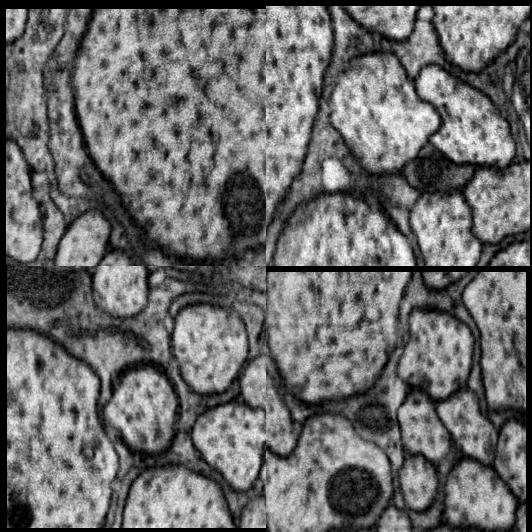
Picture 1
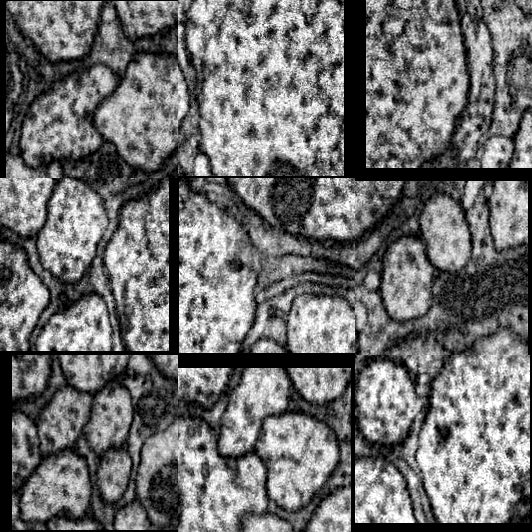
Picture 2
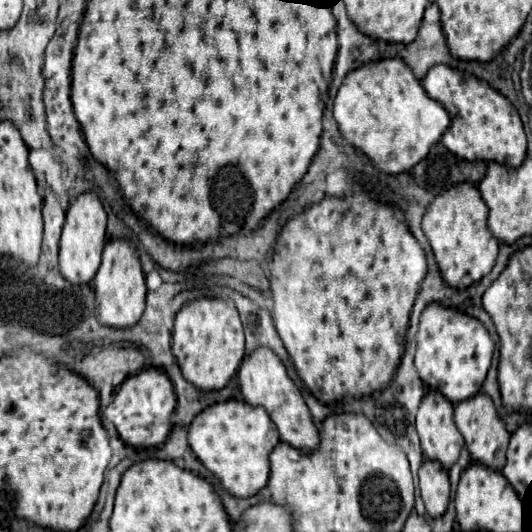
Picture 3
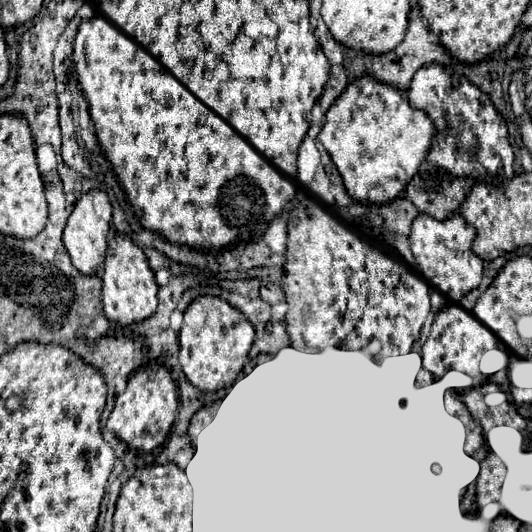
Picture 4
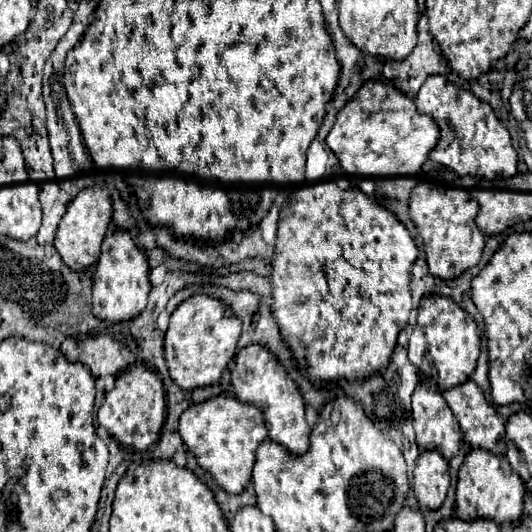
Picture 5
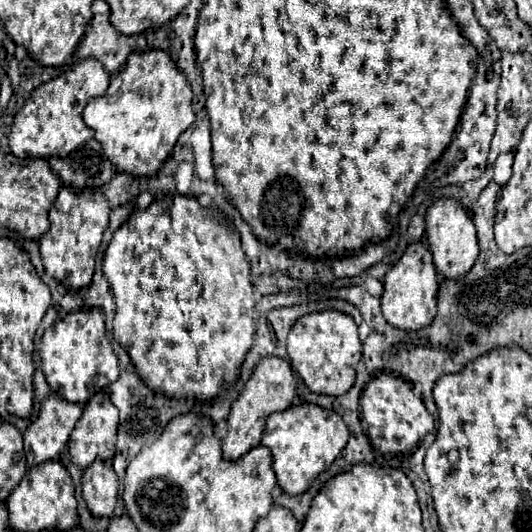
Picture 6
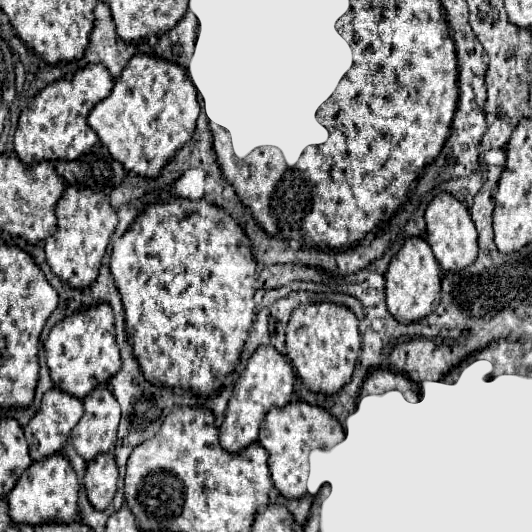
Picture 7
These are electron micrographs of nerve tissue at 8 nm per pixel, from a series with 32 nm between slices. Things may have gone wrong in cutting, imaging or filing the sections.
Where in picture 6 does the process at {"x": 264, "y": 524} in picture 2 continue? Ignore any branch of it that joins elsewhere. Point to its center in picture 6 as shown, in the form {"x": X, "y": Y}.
{"x": 278, "y": 531}

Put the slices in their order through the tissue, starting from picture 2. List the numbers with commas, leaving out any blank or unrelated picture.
2, 3, 7, 1, 6, 5, 4

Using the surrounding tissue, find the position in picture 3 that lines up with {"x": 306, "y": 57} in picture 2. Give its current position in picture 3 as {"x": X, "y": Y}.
{"x": 220, "y": 58}

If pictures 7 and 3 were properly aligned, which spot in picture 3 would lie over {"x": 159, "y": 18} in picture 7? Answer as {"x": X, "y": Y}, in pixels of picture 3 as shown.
{"x": 374, "y": 24}

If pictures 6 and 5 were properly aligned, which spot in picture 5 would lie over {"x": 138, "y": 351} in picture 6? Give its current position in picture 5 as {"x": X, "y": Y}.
{"x": 390, "y": 330}

